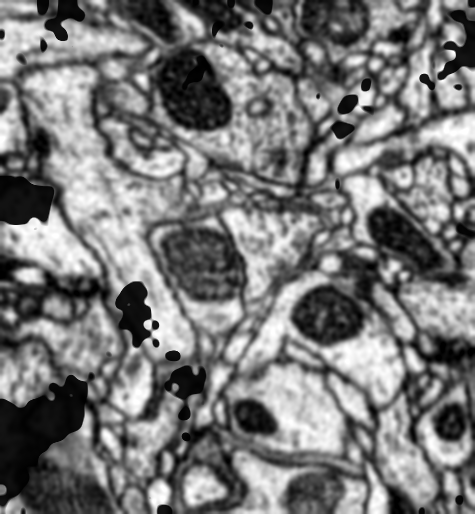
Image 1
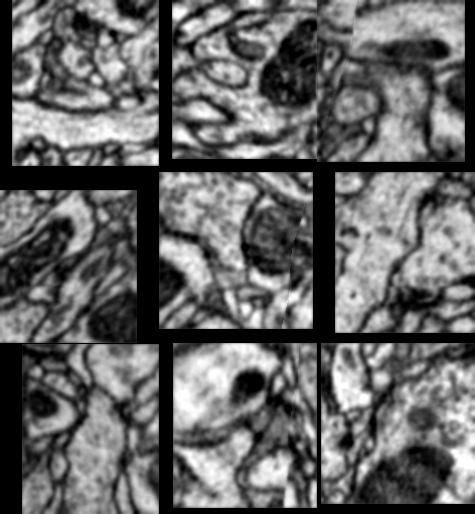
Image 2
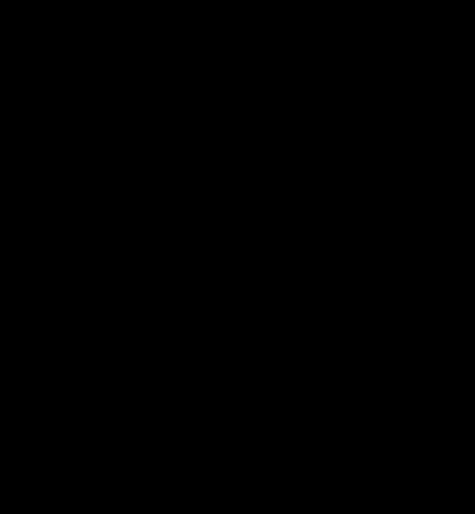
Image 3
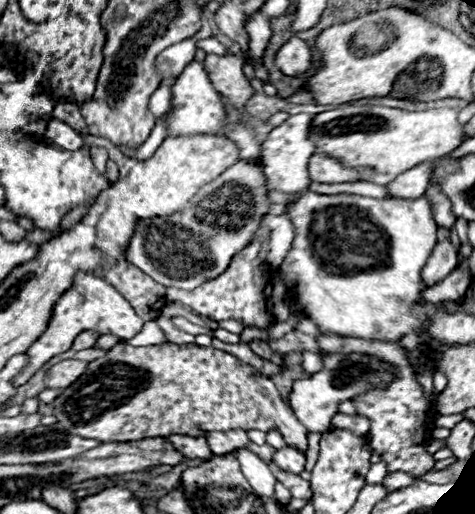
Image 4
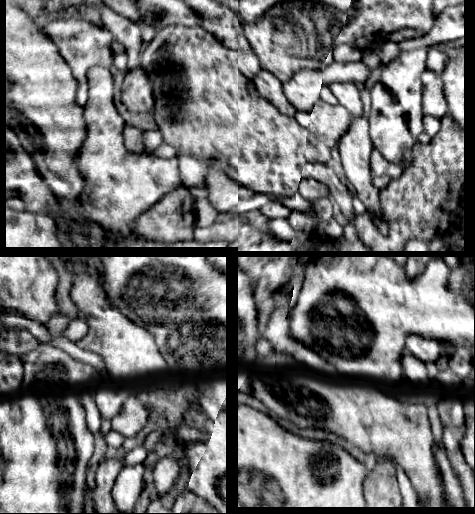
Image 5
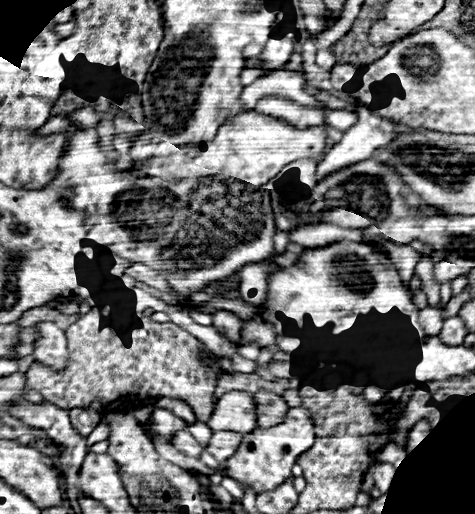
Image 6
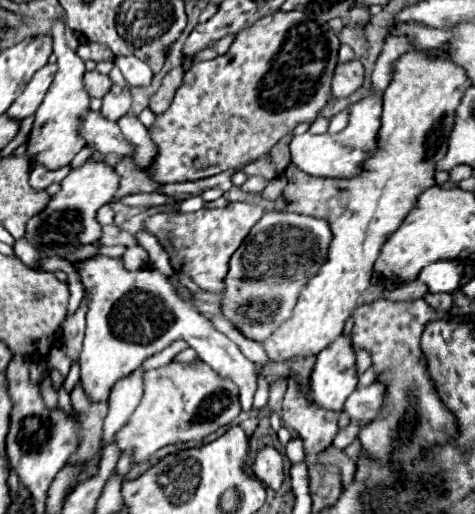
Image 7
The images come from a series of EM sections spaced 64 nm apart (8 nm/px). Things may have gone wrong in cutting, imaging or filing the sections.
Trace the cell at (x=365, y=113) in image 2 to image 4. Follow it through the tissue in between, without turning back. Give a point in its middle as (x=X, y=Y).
(x=62, y=374)

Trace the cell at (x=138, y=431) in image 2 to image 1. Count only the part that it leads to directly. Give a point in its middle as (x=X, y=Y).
(x=381, y=511)

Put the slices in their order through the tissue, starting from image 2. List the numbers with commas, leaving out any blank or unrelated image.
2, 1, 7, 4, 5, 6

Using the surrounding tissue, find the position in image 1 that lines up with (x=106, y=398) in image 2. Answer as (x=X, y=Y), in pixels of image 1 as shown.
(x=389, y=414)

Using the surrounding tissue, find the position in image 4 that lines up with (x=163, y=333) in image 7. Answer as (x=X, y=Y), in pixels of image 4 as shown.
(x=330, y=203)

